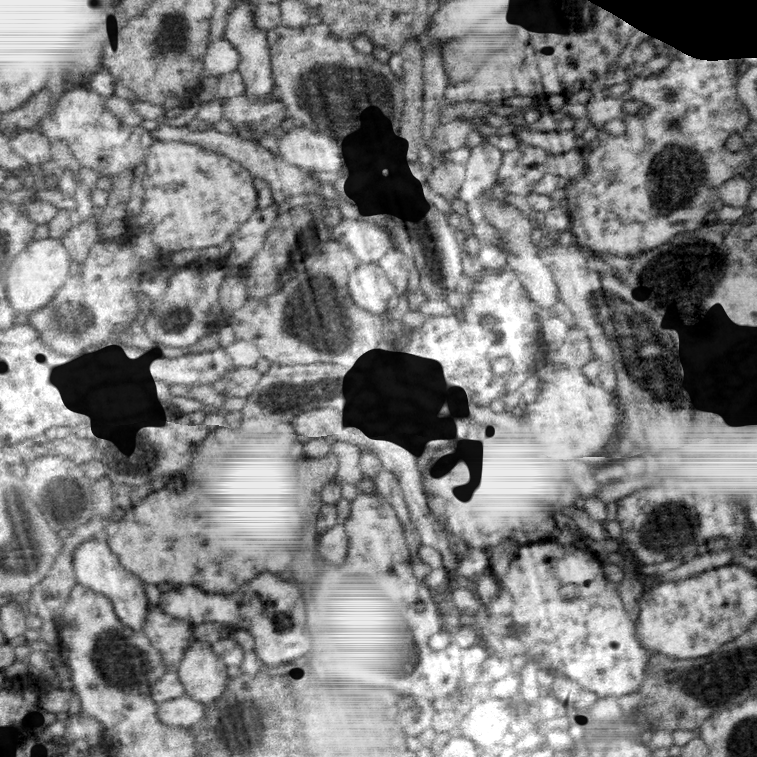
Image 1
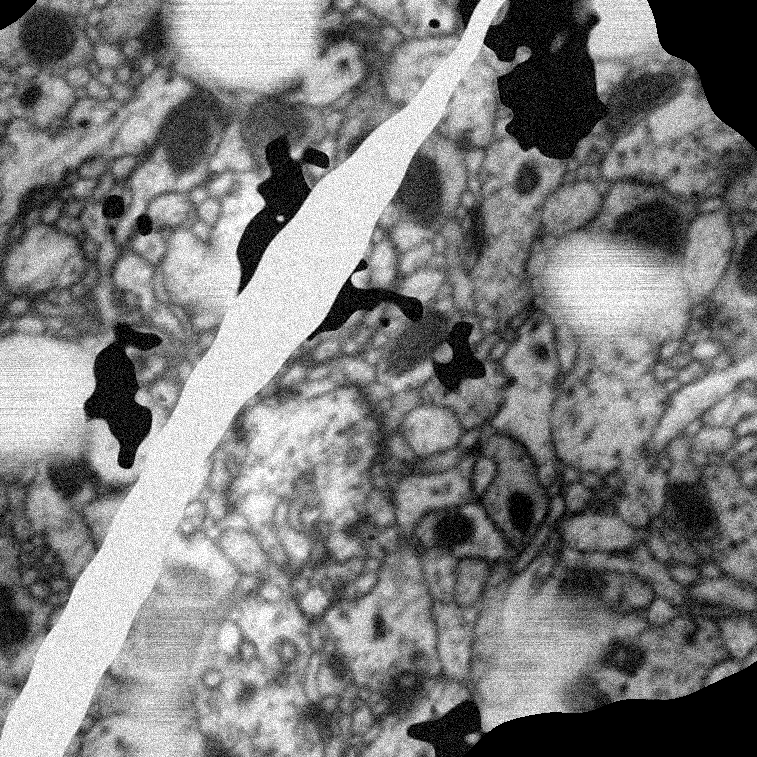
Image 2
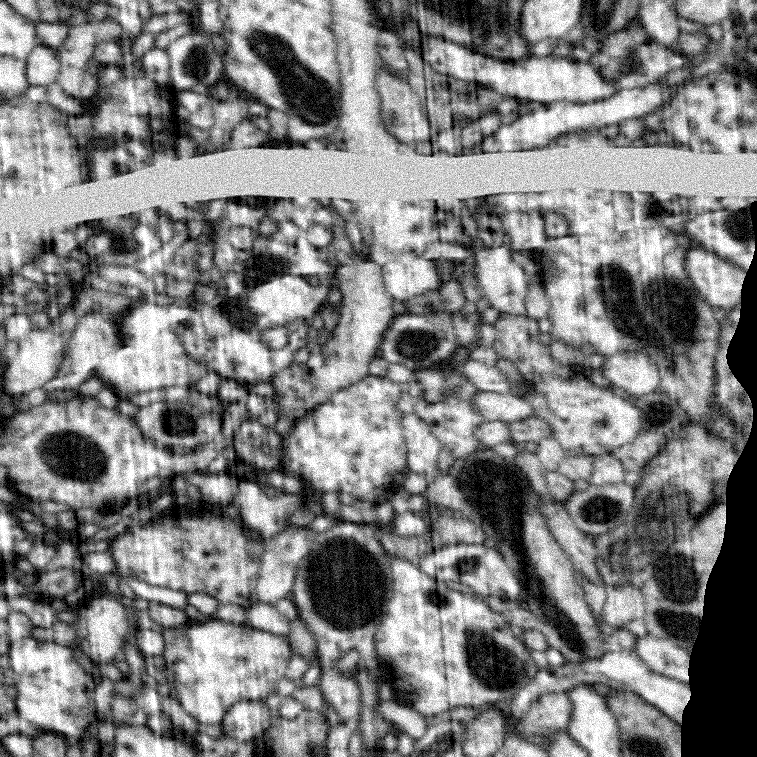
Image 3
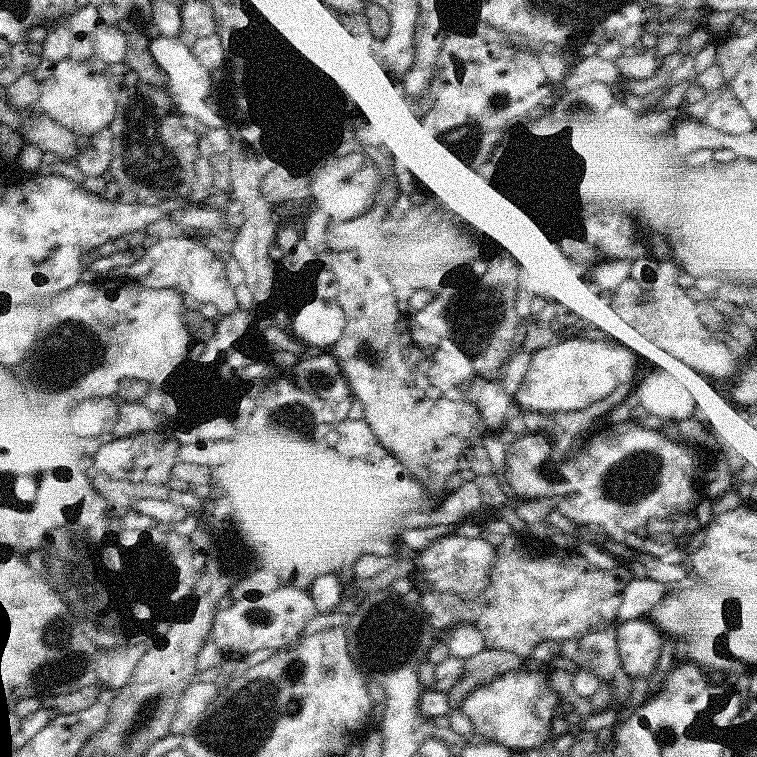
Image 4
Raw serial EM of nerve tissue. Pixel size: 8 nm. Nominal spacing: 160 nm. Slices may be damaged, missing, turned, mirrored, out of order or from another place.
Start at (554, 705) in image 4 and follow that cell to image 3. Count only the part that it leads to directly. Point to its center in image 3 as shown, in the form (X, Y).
(210, 665)

